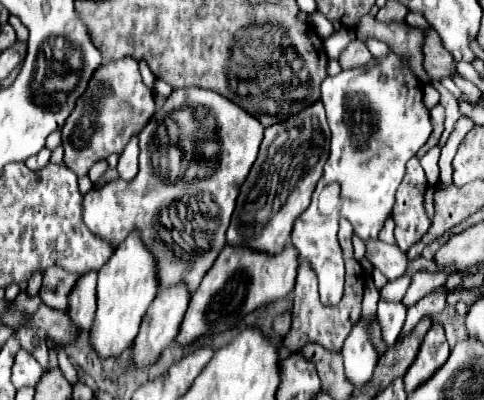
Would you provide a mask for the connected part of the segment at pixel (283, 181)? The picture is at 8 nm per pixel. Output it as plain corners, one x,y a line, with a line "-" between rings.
320,100
288,120
266,128
260,154
236,200
236,210
226,232
228,244
264,252
280,252
290,240
294,220
310,204
316,180
322,176
322,168
328,160
328,148
330,128

